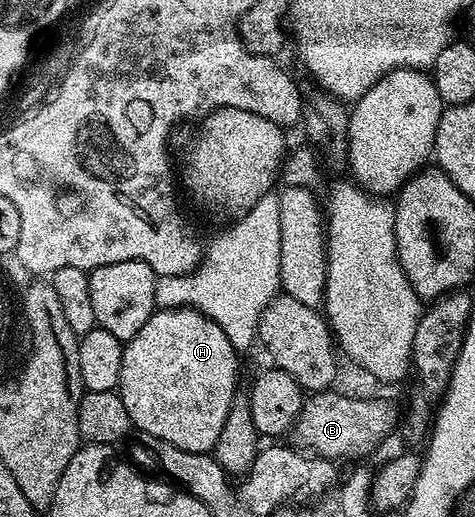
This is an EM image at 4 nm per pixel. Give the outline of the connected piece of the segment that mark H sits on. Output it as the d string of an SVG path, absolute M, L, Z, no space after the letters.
M194 308L155 310L148 322L136 330L133 338L125 341L122 350L116 391L124 402L124 410L128 410L131 425L138 432L147 432L152 434L152 438L180 446L180 450L213 453L216 438L220 438L224 418L228 418L228 410L236 395L238 356L239 349L232 346L228 334L224 334L224 330L220 330L220 326L216 326L216 322L209 320L203 312Z

